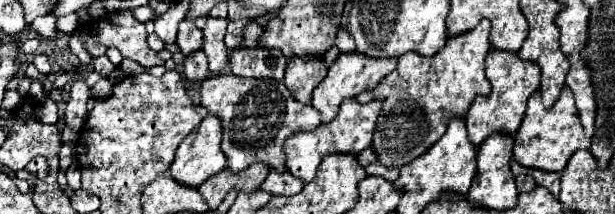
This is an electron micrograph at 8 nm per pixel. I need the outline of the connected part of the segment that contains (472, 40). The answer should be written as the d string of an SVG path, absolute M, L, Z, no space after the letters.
M483 19L473 31L451 37L447 45L429 59L413 51L401 55L397 69L387 75L377 89L355 97L361 103L367 103L369 99L379 99L383 103L371 143L381 165L401 169L401 165L417 159L443 137L453 117L467 115L475 97L487 97L491 93L491 85L485 77L485 57L491 49L489 29L489 21Z

